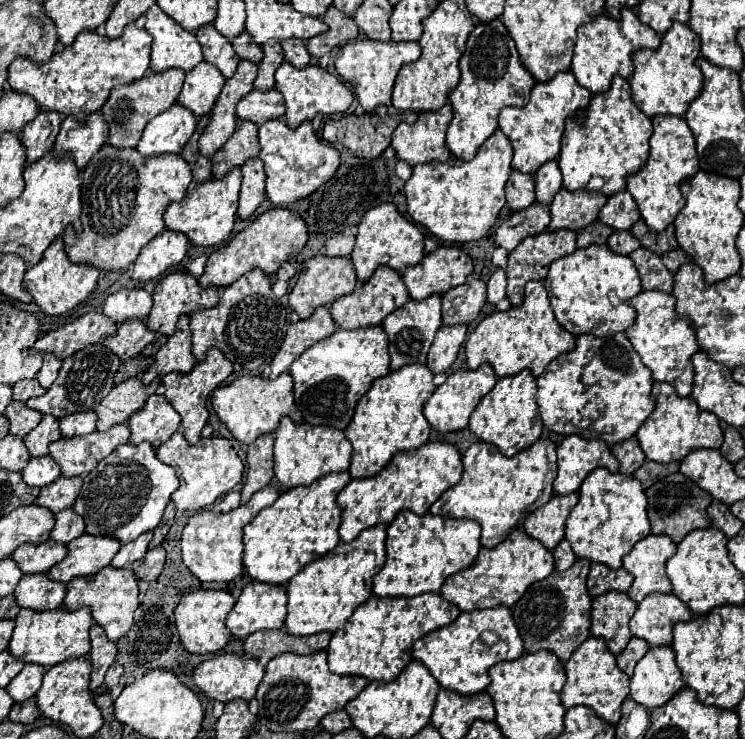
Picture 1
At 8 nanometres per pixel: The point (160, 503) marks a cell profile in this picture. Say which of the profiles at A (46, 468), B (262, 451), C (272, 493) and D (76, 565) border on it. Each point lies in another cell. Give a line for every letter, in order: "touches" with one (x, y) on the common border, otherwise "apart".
A: apart
B: apart
C: apart
D: touches (104, 535)

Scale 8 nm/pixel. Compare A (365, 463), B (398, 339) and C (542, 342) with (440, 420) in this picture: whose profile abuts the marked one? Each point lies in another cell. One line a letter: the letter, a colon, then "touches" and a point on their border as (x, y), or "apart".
A: touches (423, 407)
B: apart
C: touches (489, 364)

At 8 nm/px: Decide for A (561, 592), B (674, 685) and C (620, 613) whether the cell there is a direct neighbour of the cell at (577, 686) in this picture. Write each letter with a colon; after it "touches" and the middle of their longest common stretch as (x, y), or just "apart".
A: touches (575, 649)
B: touches (628, 686)
C: touches (605, 644)

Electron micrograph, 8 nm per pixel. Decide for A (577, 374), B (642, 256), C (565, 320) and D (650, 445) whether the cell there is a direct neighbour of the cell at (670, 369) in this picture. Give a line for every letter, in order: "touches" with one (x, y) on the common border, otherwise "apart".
A: touches (639, 356)
B: touches (656, 289)
C: touches (633, 308)
D: touches (672, 387)

